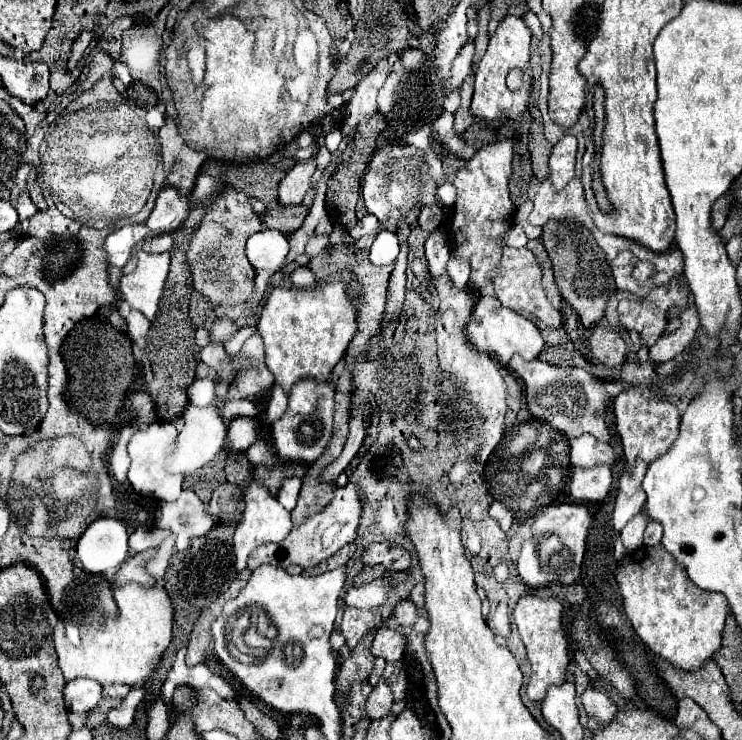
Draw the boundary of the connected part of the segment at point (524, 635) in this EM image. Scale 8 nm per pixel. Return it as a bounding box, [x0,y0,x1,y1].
[514,597,570,701]

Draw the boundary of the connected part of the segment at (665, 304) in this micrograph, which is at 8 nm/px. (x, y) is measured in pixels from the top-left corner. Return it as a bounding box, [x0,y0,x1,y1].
[618,279,688,347]

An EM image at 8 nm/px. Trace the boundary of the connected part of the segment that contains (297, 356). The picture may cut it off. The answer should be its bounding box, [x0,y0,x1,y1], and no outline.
[256,279,358,393]

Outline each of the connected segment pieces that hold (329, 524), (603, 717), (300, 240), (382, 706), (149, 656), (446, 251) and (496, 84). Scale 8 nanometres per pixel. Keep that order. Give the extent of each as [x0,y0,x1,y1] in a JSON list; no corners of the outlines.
[[248,483,360,571],[580,687,616,723],[286,223,314,263],[366,679,394,719],[54,583,174,685],[424,229,450,277],[472,15,532,119]]

